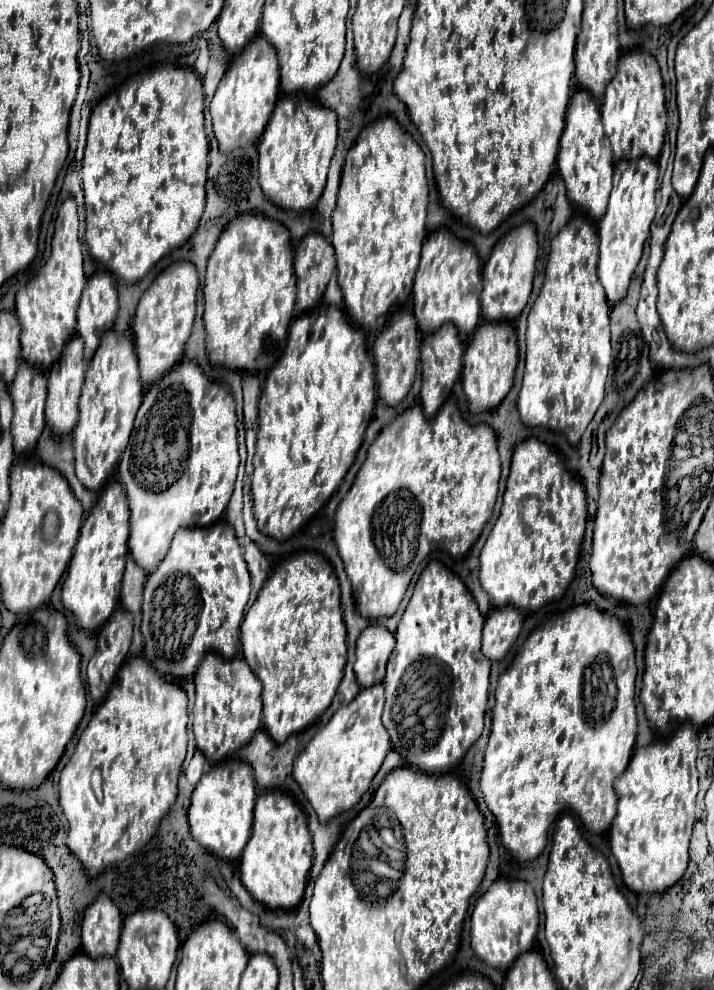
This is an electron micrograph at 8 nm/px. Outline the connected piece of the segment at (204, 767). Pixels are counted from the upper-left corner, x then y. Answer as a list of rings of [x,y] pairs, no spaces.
[[[197,750],[197,752],[195,752],[195,756],[191,758],[189,766],[187,766],[187,772],[185,772],[185,776],[187,776],[189,784],[197,784],[197,782],[199,782],[199,778],[201,778],[209,768],[211,768],[209,760],[205,758],[205,754],[201,754],[201,750]]]

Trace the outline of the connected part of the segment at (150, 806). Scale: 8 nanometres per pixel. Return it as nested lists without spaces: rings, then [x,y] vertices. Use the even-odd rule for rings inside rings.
[[[133,656],[125,660],[125,666],[117,672],[105,702],[101,702],[83,730],[75,752],[69,764],[61,772],[61,788],[59,802],[63,814],[69,822],[67,846],[69,850],[83,862],[91,876],[97,876],[107,866],[123,862],[137,848],[145,846],[147,840],[155,834],[161,818],[169,812],[171,804],[177,796],[177,778],[181,772],[181,764],[187,752],[187,694],[173,682],[167,682],[149,666],[143,656]],[[99,768],[103,774],[103,800],[99,802],[93,796],[93,788],[89,784],[91,770]]]

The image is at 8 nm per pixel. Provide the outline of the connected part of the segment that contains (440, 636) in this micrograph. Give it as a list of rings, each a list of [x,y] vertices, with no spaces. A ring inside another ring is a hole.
[[[431,560],[421,572],[413,596],[399,620],[395,640],[397,646],[389,658],[385,674],[385,710],[383,726],[391,736],[393,748],[417,770],[429,774],[447,772],[457,760],[465,756],[471,744],[483,732],[483,716],[489,700],[491,662],[481,654],[481,630],[485,616],[479,612],[473,594],[461,578],[445,568],[441,562]]]

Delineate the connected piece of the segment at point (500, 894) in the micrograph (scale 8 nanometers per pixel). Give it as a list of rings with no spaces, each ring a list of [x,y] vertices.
[[[497,878],[473,908],[471,948],[489,966],[507,970],[519,954],[533,948],[537,928],[539,928],[539,910],[533,888],[521,880]]]

